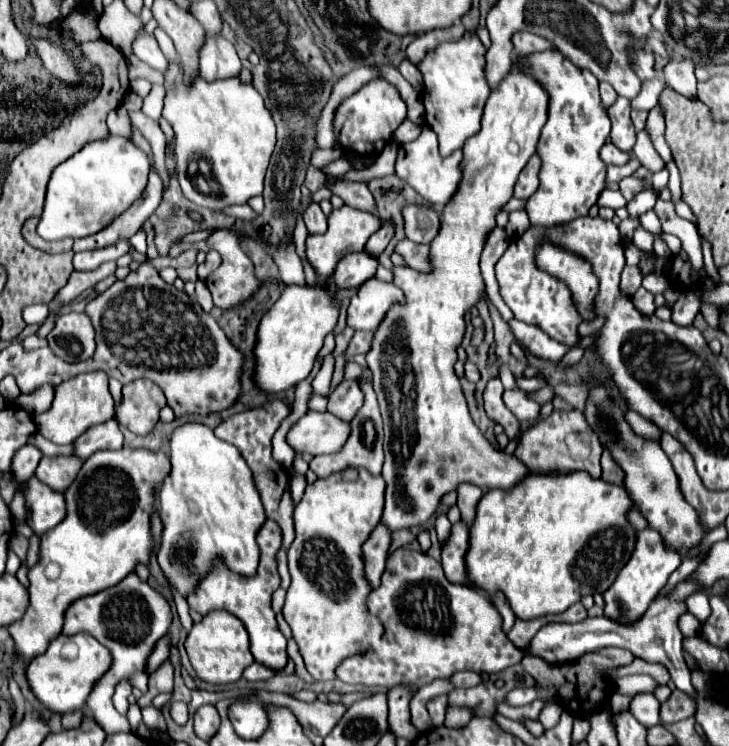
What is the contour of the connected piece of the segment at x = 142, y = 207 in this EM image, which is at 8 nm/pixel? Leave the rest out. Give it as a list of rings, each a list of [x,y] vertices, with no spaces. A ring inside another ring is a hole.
[[[154,166],[154,170],[150,172],[150,182],[144,190],[144,196],[140,200],[136,200],[124,214],[120,214],[112,222],[112,226],[108,226],[104,232],[98,232],[84,240],[74,240],[74,252],[106,248],[106,246],[118,242],[120,238],[134,236],[140,230],[140,226],[144,224],[144,220],[158,208],[162,196],[164,196],[164,182]]]

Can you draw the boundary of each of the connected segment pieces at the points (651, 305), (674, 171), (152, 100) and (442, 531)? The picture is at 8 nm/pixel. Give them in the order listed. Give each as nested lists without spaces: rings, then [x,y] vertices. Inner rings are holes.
[[[640,288],[640,290],[632,296],[632,304],[636,306],[636,310],[640,310],[640,312],[646,314],[646,316],[654,314],[654,310],[656,310],[654,295],[650,294],[648,290],[644,290],[644,288]]]
[[[673,160],[666,163],[665,167],[669,172],[669,181],[667,188],[672,194],[671,201],[675,203],[676,200],[678,200],[678,198],[681,198],[682,196],[679,170]]]
[[[154,86],[152,92],[144,98],[144,106],[142,106],[142,112],[154,120],[160,118],[160,112],[162,112],[162,102],[164,102],[164,96],[166,96],[166,88],[162,86]]]
[[[444,514],[436,518],[436,533],[438,540],[440,540],[440,544],[442,544],[442,546],[444,546],[444,542],[448,540],[448,534],[450,534],[450,528],[452,528],[452,524],[448,522],[448,518],[446,518]]]

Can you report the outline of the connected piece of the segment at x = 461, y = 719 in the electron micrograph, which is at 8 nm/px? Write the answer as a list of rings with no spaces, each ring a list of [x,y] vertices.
[[[450,706],[448,712],[446,712],[446,722],[444,726],[448,728],[460,728],[460,726],[466,726],[468,720],[470,720],[470,710],[468,708],[458,708],[458,706]]]

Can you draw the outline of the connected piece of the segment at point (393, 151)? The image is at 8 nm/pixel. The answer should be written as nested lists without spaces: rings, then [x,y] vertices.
[[[388,142],[386,150],[382,150],[382,154],[376,158],[376,162],[366,168],[364,172],[356,172],[350,170],[342,176],[342,180],[360,180],[360,182],[370,182],[374,178],[384,178],[394,174],[394,164],[396,164],[396,154],[398,154],[398,142]]]

